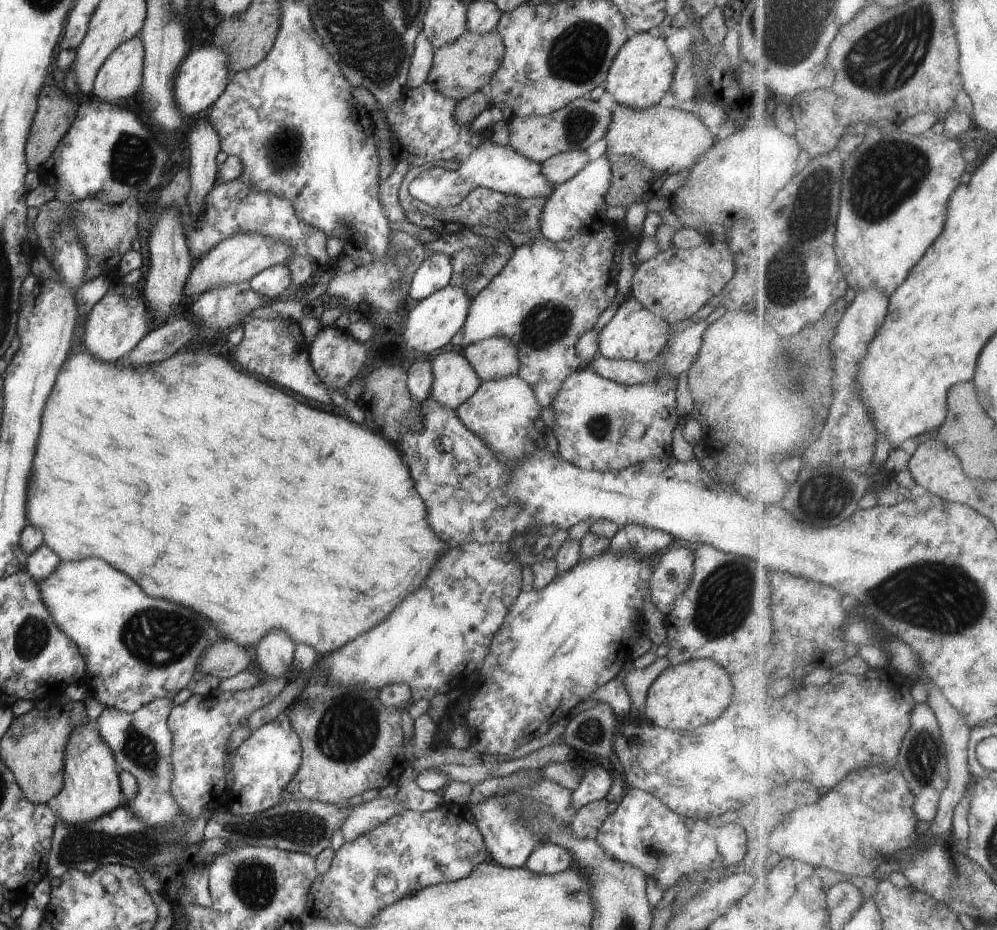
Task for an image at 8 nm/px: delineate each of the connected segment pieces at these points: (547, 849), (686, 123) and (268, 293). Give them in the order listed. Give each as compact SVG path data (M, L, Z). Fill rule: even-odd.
M542 843L532 851L524 867L533 873L553 875L574 866L568 849L554 843Z
M660 104L642 110L616 105L611 112L611 121L603 138L607 144L607 158L611 162L619 155L633 155L642 160L655 173L669 176L696 164L711 149L712 144L714 144L714 134L710 130L704 126L696 112L689 113L676 108L663 107Z
M277 264L260 271L249 280L252 290L261 294L267 301L276 301L290 286L290 270L285 264Z

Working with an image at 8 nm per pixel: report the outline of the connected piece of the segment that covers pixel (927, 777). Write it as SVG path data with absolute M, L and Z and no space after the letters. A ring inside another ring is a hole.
M929 702L918 703L915 706L913 727L904 741L899 767L915 790L916 812L926 826L933 824L939 815L942 797L950 784L951 768L948 742L944 738L942 725L939 724L939 715Z

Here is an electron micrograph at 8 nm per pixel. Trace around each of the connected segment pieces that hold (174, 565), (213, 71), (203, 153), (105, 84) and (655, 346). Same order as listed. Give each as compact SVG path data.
M76 348L71 352L69 357L64 361L58 373L56 382L54 383L52 392L46 401L42 420L40 436L36 445L35 459L32 465L32 474L28 483L28 498L27 498L27 525L32 525L40 529L45 543L52 549L62 561L79 561L85 558L102 558L106 560L110 566L114 566L116 570L128 574L130 578L134 578L134 582L140 585L140 588L149 597L164 598L164 600L172 600L173 603L180 606L190 608L192 612L199 613L200 616L210 620L212 626L215 626L219 634L224 638L235 642L238 646L248 648L254 646L264 636L274 628L280 626L280 630L286 630L290 634L290 638L296 645L300 643L311 646L320 657L329 655L338 649L341 649L345 644L368 632L372 627L380 624L388 615L409 595L412 594L423 582L429 578L433 564L436 564L437 559L450 548L448 543L445 543L438 533L432 530L432 527L427 521L427 512L424 508L422 498L418 496L415 484L410 474L410 469L406 461L401 455L401 450L397 444L390 444L386 437L367 429L363 424L358 424L346 416L338 416L332 412L324 412L324 410L316 410L308 404L302 404L294 398L288 398L288 394L284 390L278 390L258 378L254 378L251 374L238 370L234 364L230 364L224 358L212 354L210 349L200 348L198 352L178 352L159 363L144 365L139 367L122 367L119 362L105 363L97 358L94 358L84 348Z
M204 44L206 47L192 50L180 63L174 79L174 98L182 114L196 116L215 104L228 84L229 55L219 47Z
M205 119L192 126L186 140L190 148L188 168L191 180L187 201L191 217L200 218L205 209L206 195L219 182L216 155L221 151L221 138L214 125Z
M139 36L117 46L98 69L91 96L107 103L134 96L142 84L144 55Z
M628 296L612 320L598 334L599 354L607 359L624 359L647 363L656 359L669 340L669 325L652 311L645 309L634 297Z

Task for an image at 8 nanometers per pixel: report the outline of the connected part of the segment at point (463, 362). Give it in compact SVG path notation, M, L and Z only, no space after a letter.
M461 350L438 354L431 367L433 376L428 398L454 412L479 389L481 380Z

